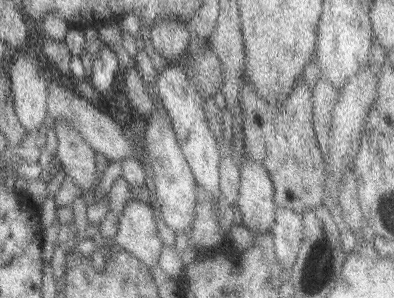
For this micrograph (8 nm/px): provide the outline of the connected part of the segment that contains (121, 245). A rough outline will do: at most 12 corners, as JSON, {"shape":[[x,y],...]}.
{"shape":[[129,199],[115,249],[151,268],[162,252],[148,203]]}

